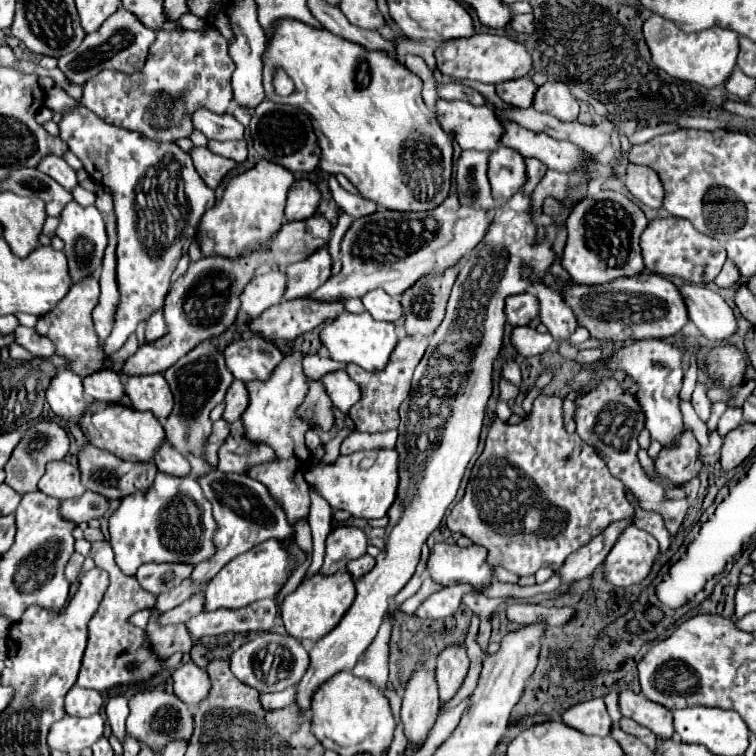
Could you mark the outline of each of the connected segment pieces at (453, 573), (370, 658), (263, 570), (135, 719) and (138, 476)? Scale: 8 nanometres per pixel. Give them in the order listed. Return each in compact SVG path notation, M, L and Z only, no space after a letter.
M436 544L430 552L428 574L442 586L472 584L488 588L494 580L494 568L488 564L488 550L480 544L460 548L456 544Z
M386 618L384 624L380 626L380 632L374 638L372 646L366 650L366 654L358 660L358 664L352 670L354 676L368 678L368 680L376 682L380 688L384 688L384 684L388 682L388 640L390 640L390 630L392 630L392 624Z
M266 540L258 544L256 548L232 558L206 586L204 590L204 612L214 612L218 608L244 608L250 602L262 600L262 598L274 598L274 594L282 588L282 584L292 574L294 560L292 556L280 546L276 540Z
M148 688L140 690L130 698L130 716L126 718L126 732L148 744L152 750L162 750L168 740L172 738L190 738L194 730L192 722L192 712L190 708L172 692L158 690L158 688Z
M88 446L84 448L80 454L78 454L78 466L80 466L80 472L82 472L82 482L88 490L96 492L96 494L102 494L110 500L120 500L124 496L130 496L132 492L136 490L148 490L152 486L152 480L158 472L156 464L154 462L144 462L144 464L136 464L136 462L126 462L126 460L120 460L118 456L110 454L110 452L104 452L96 446Z

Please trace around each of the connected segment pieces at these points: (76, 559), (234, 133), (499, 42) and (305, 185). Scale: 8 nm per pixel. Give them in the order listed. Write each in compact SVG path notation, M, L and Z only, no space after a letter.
M72 554L72 558L68 560L68 564L66 564L66 580L72 584L74 580L76 580L76 576L78 576L78 572L80 572L80 568L82 568L82 562L84 562L84 556L82 554Z
M200 108L200 112L192 114L192 126L204 132L206 138L214 138L214 140L244 138L244 126L230 112L224 112L224 116L216 116L216 112L208 112L206 108Z
M474 34L470 38L442 42L440 48L441 50L436 50L438 70L444 76L454 76L454 78L460 78L460 80L470 78L470 80L478 80L478 82L484 82L484 84L500 84L504 80L528 76L528 72L532 68L532 58L526 52L526 48L520 42L510 40L508 36Z
M300 178L292 184L288 192L286 220L292 222L292 220L304 220L308 216L314 216L318 204L320 204L318 186L308 178Z

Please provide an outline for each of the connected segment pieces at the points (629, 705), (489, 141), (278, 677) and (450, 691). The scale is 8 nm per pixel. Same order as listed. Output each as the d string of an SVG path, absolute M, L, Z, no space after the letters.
M632 690L620 692L620 712L626 718L636 720L638 724L650 728L658 738L668 740L674 736L672 728L672 712L642 694L634 694Z
M440 100L436 114L444 132L452 134L462 150L494 152L504 134L504 128L500 128L498 118L488 106Z
M276 632L258 634L254 640L242 644L230 658L230 668L238 680L256 688L258 692L278 692L288 686L296 686L304 672L308 670L310 658L306 648L292 636L282 636Z
M450 644L438 654L438 666L436 666L436 678L438 678L438 690L440 690L440 702L448 702L460 688L462 680L468 674L468 656L466 648L460 644Z

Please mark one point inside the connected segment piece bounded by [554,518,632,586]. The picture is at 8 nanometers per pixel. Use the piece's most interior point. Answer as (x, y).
(581, 563)

